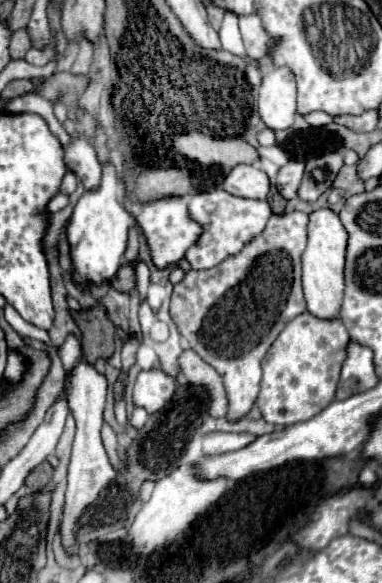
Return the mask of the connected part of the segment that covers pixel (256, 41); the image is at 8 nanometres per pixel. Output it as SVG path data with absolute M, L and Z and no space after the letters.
M239 16L239 30L245 42L247 56L251 60L259 60L267 54L267 32L263 32L263 26L259 24L259 18L253 16Z

